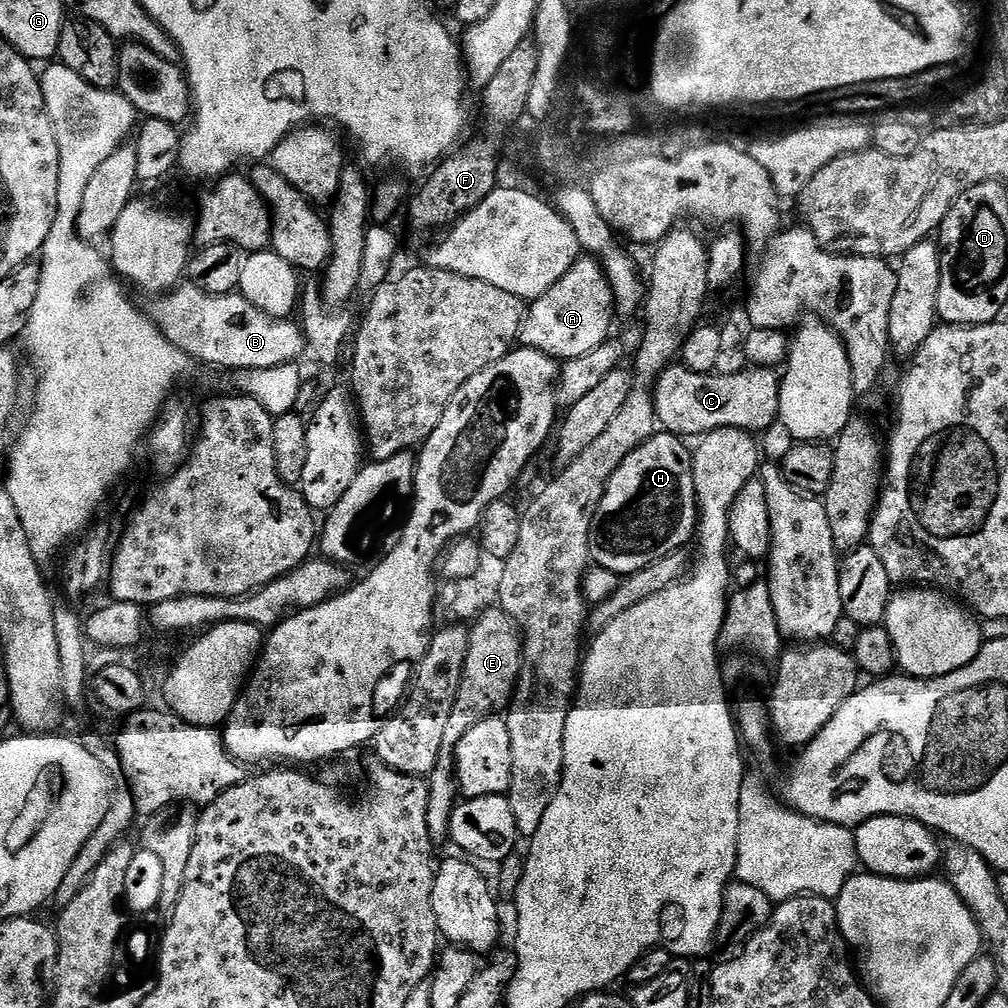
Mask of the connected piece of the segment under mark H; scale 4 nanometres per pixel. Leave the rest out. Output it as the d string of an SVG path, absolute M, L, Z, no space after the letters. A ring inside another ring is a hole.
M667 430L657 431L655 436L651 436L642 446L634 449L622 462L622 466L609 478L602 502L599 508L596 509L596 518L592 526L592 560L599 567L617 573L621 577L631 576L632 573L650 566L656 560L663 560L669 554L679 553L681 551L679 548L683 544L688 544L691 540L693 543L700 523L700 505L696 502L696 486L694 484L694 474L692 473L692 452L684 444L687 443L681 437L674 436Z

